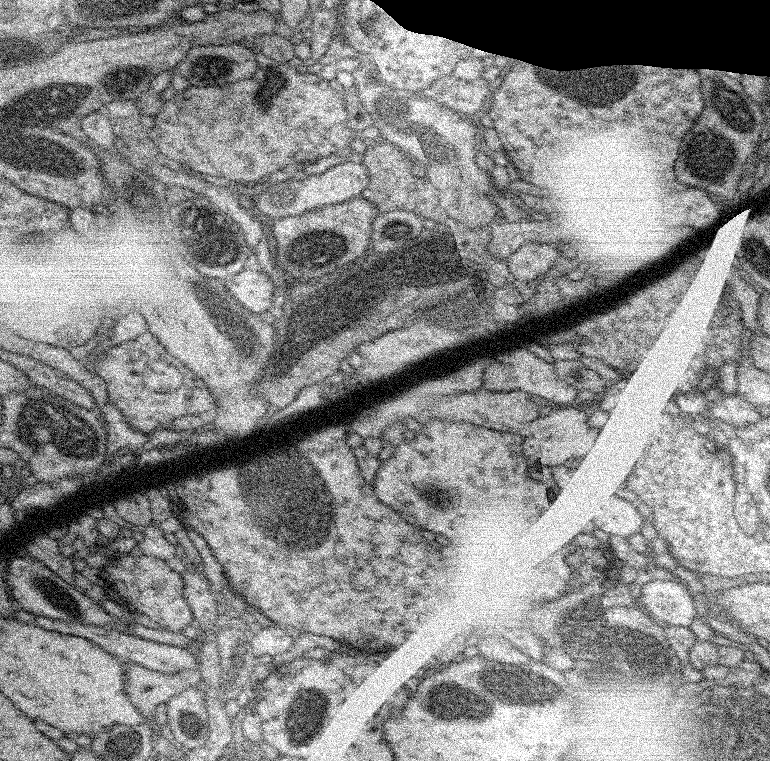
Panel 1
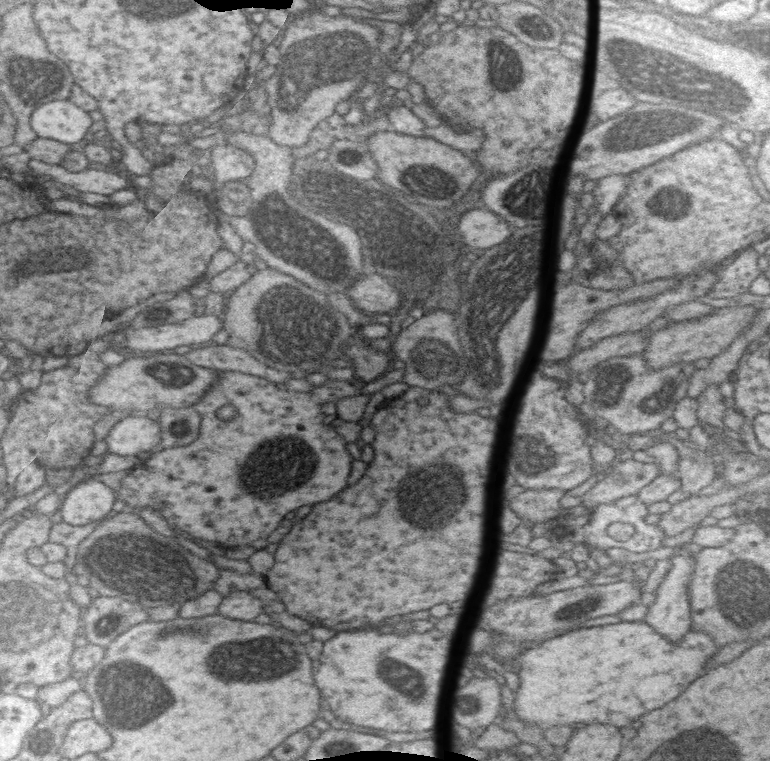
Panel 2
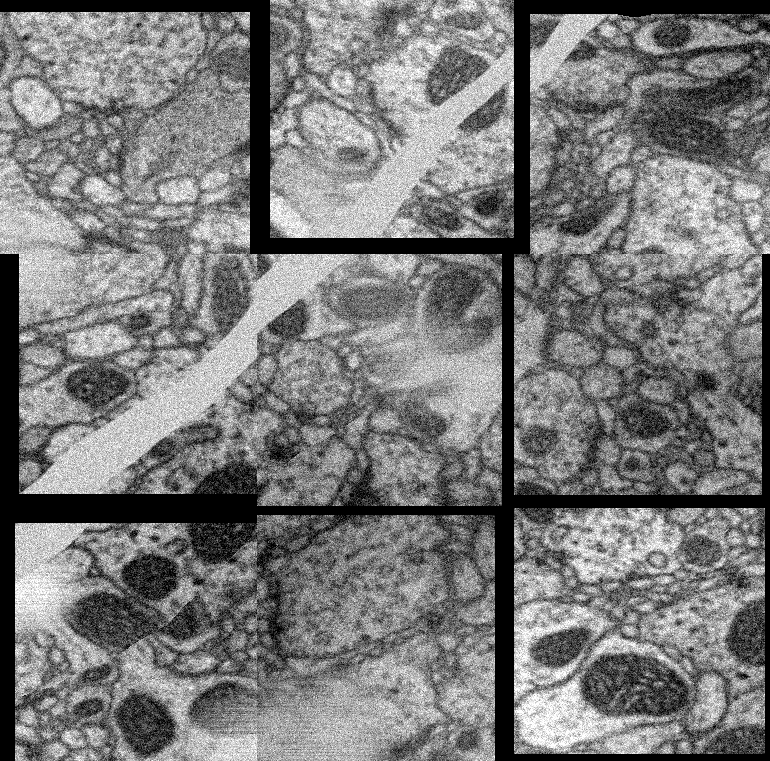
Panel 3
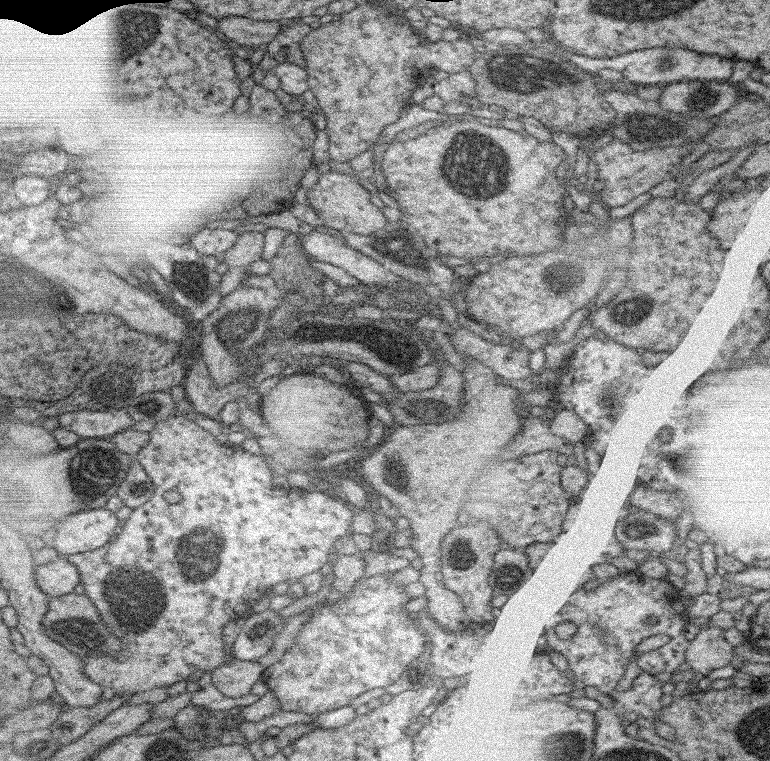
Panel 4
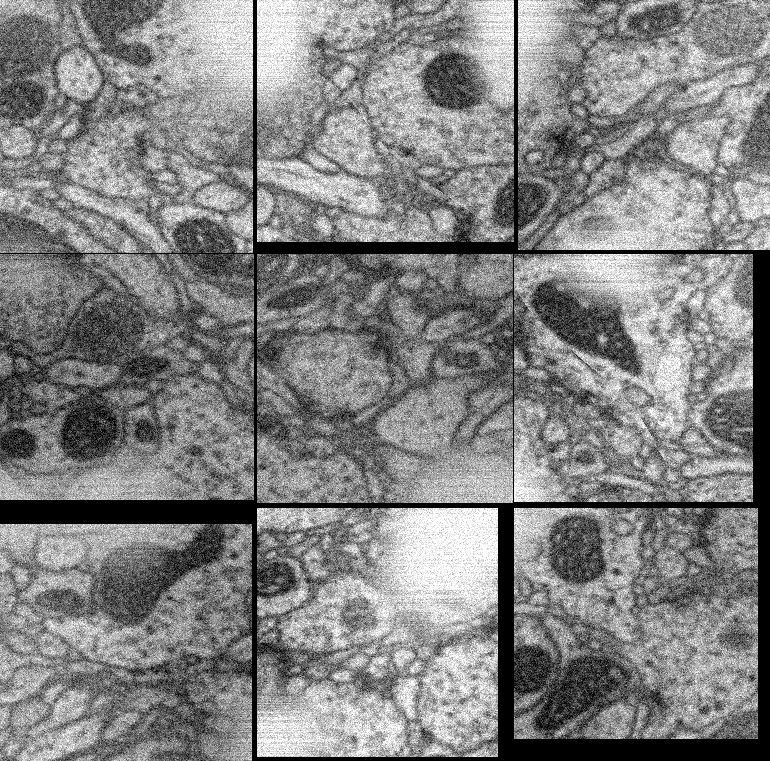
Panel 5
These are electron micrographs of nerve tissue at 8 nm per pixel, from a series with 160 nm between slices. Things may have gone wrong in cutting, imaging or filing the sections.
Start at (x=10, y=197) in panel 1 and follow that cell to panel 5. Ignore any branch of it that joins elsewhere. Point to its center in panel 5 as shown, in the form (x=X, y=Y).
(x=660, y=214)

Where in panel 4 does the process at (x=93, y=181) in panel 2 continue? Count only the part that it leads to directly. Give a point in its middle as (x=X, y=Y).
(x=193, y=281)

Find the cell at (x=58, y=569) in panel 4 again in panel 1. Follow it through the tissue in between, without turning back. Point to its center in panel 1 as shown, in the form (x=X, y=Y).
(x=672, y=603)

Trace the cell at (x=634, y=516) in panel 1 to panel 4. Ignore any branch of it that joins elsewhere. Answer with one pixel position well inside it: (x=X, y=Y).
(x=83, y=532)

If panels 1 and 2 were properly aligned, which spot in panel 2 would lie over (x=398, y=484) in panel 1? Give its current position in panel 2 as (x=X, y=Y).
(x=331, y=463)

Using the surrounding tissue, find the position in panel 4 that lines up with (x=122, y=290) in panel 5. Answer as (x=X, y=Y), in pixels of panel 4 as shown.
(x=121, y=344)

